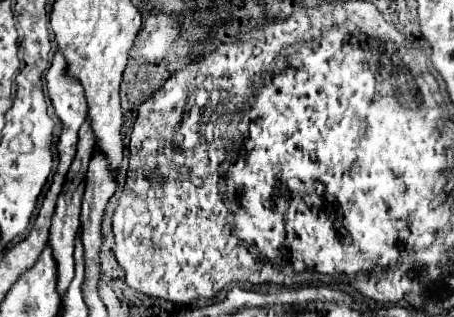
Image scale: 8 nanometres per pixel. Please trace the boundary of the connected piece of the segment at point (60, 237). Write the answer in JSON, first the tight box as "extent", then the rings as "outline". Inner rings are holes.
{"extent":[49,121,93,297],"outline":[[[89,121],[83,123],[81,131],[79,131],[79,145],[77,145],[77,155],[71,163],[71,169],[67,173],[65,185],[59,193],[57,199],[57,207],[53,213],[53,225],[51,225],[51,237],[49,237],[49,245],[51,251],[55,255],[57,261],[57,291],[63,297],[67,293],[67,287],[71,285],[71,279],[75,277],[75,267],[73,267],[73,249],[75,249],[75,235],[79,231],[79,215],[81,215],[81,199],[83,199],[83,189],[85,189],[85,175],[87,175],[87,165],[91,159],[91,151],[93,151],[93,135],[89,129]]]}

